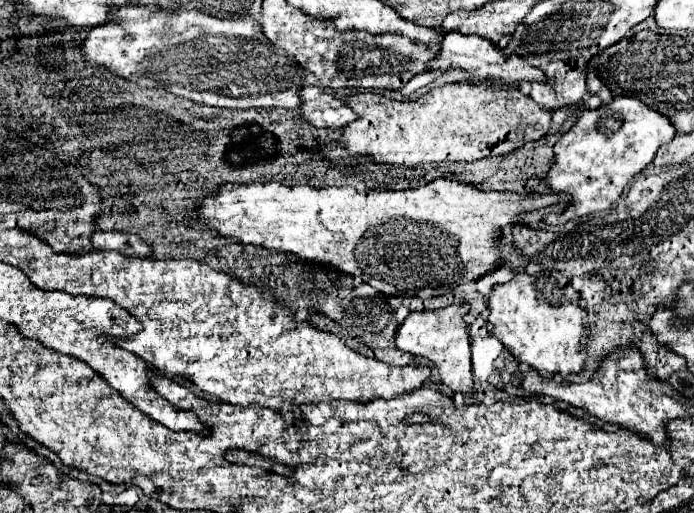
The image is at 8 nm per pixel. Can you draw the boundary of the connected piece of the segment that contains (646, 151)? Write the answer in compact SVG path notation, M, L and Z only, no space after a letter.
M617 96L607 106L583 110L571 130L553 146L555 162L543 178L553 192L571 196L571 204L561 212L561 218L607 210L621 196L627 182L653 160L659 146L673 140L673 136L673 124L637 98Z

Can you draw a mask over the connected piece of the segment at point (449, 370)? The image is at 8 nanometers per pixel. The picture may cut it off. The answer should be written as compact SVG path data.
M449 304L437 310L411 312L399 326L399 332L395 336L399 350L431 360L439 370L441 382L453 392L469 392L473 388L471 346L467 340L467 324L463 320L467 310L469 310L467 304Z

